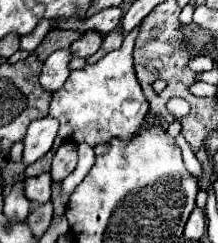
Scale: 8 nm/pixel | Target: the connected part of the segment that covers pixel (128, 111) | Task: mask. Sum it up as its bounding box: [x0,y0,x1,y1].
[50,28,148,146]

